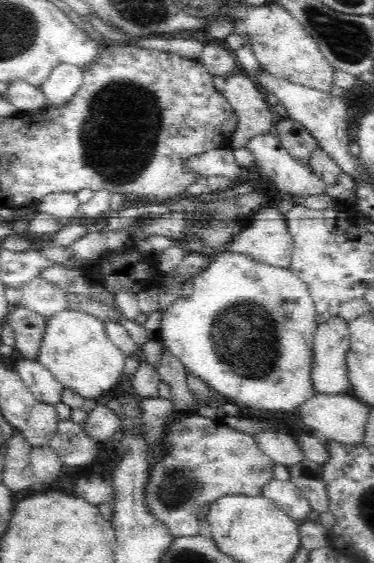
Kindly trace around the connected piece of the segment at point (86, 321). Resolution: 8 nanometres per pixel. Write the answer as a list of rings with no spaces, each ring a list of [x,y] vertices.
[[[70,308],[64,311],[50,315],[47,318],[45,334],[40,346],[40,351],[37,360],[45,366],[48,371],[53,373],[53,376],[64,387],[69,387],[78,392],[84,399],[94,400],[112,389],[119,389],[122,385],[122,370],[126,363],[126,354],[111,340],[111,337],[106,331],[106,326],[99,318],[86,312],[71,310]]]

